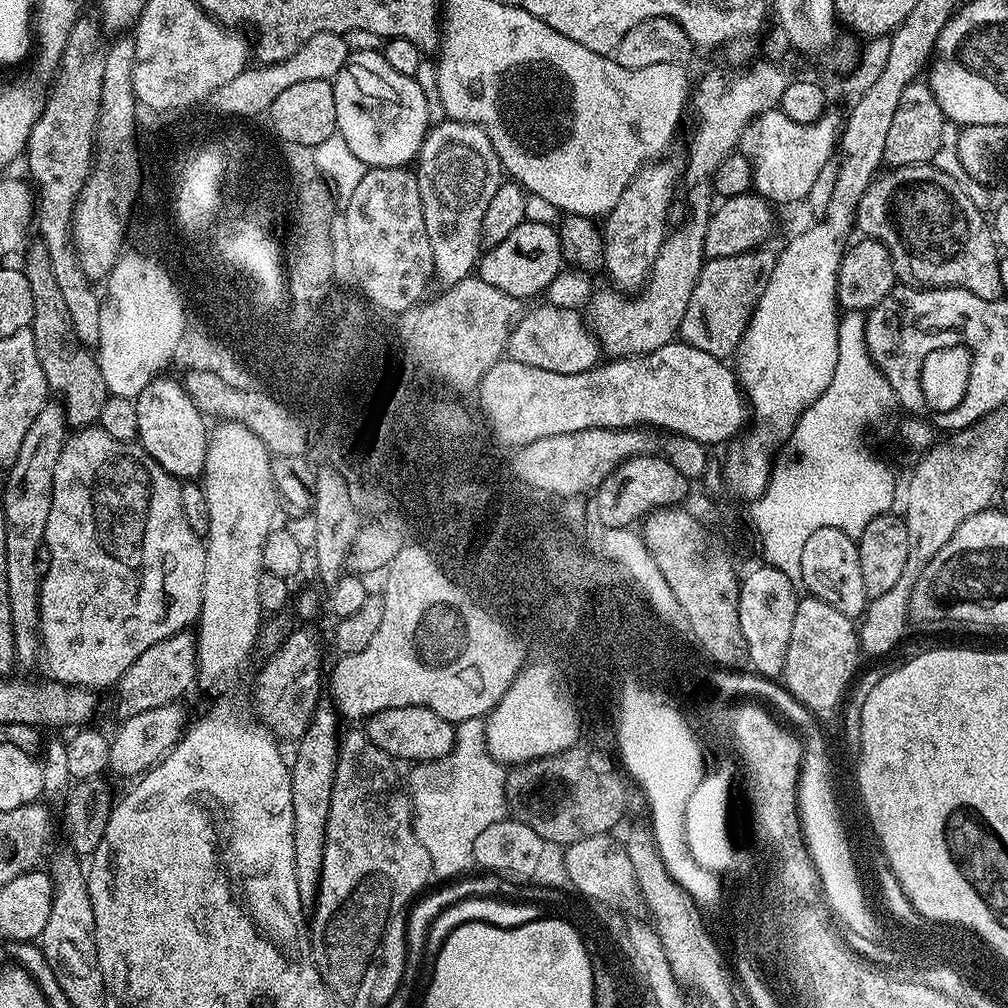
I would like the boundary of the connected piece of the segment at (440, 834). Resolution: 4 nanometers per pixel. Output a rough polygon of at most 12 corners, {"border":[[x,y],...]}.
{"border":[[481,718],[406,776],[412,829],[436,878],[463,877],[474,841],[510,816],[506,768]]}

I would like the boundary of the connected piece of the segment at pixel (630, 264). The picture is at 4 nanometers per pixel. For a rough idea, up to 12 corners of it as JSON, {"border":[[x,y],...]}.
{"border":[[679,163],[645,164],[602,224],[603,271],[647,284]]}

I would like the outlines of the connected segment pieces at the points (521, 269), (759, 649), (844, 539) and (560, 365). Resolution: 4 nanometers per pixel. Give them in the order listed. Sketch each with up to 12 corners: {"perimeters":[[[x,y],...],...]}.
{"perimeters":[[[525,219],[478,261],[515,300],[547,293],[562,271],[560,234]],[[771,566],[740,580],[738,626],[762,677],[786,666],[798,593]],[[814,530],[798,575],[807,595],[863,617],[853,537]],[[574,308],[521,315],[507,355],[538,370],[578,374],[602,349]]]}

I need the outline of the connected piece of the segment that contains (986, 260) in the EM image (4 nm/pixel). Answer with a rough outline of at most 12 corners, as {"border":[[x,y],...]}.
{"border":[[935,163],[881,171],[855,227],[897,281],[1005,295],[996,237]]}

